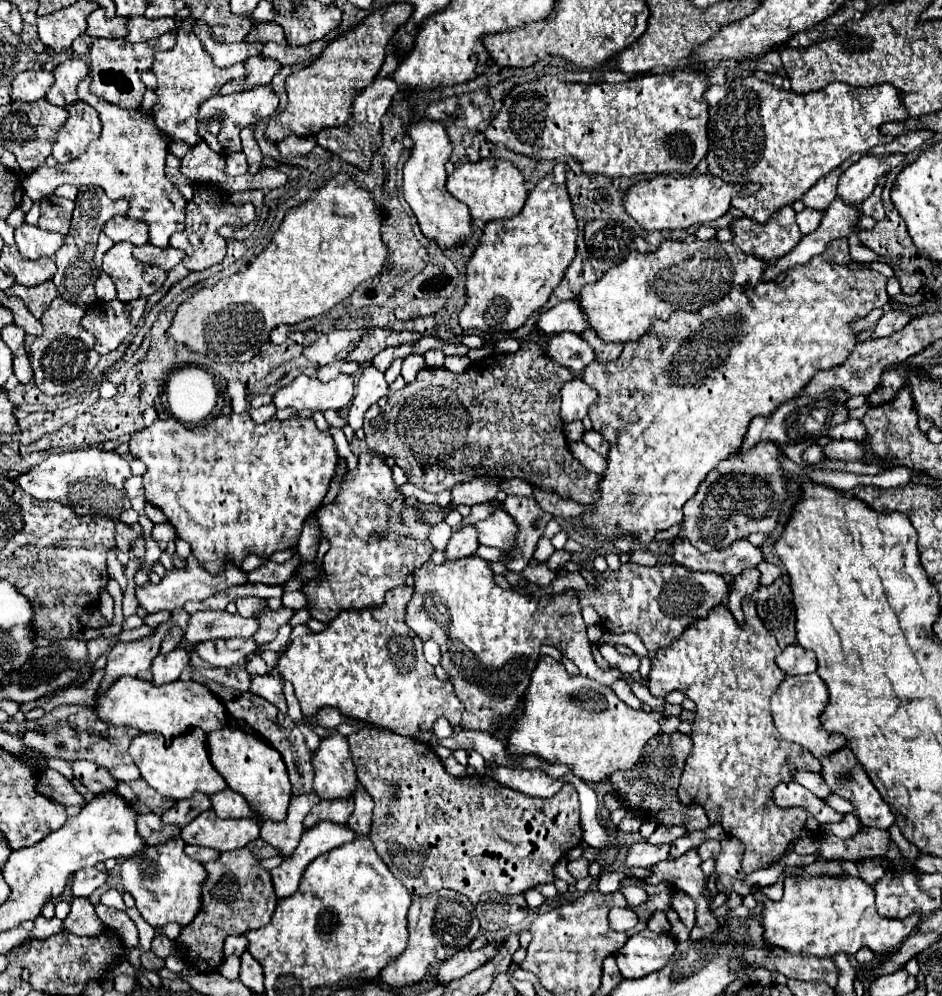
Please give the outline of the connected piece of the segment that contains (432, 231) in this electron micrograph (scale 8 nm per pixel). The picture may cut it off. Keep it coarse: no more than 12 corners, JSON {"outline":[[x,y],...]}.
{"outline":[[414,124],[404,198],[442,248],[472,236],[468,206],[446,190],[448,134]]}

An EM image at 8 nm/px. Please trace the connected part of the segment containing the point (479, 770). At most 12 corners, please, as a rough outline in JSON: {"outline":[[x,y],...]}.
{"outline":[[468,750],[468,765],[476,773],[485,774],[485,760],[476,751]]}

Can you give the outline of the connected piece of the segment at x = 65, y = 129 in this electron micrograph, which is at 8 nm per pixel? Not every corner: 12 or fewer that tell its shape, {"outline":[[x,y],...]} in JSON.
{"outline":[[86,102],[70,104],[52,156],[74,160],[100,136],[100,118]]}

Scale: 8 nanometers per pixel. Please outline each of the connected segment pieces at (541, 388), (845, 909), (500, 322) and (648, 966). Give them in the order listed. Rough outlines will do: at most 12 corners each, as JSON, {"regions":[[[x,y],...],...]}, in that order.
{"regions":[[[536,342],[424,368],[364,416],[408,482],[522,478],[578,504],[570,370]],[[862,878],[784,880],[764,940],[790,954],[894,952],[918,926],[880,918]],[[566,164],[468,262],[464,330],[510,332],[576,256]],[[644,928],[616,952],[624,978],[664,968],[674,952],[670,934]]]}

